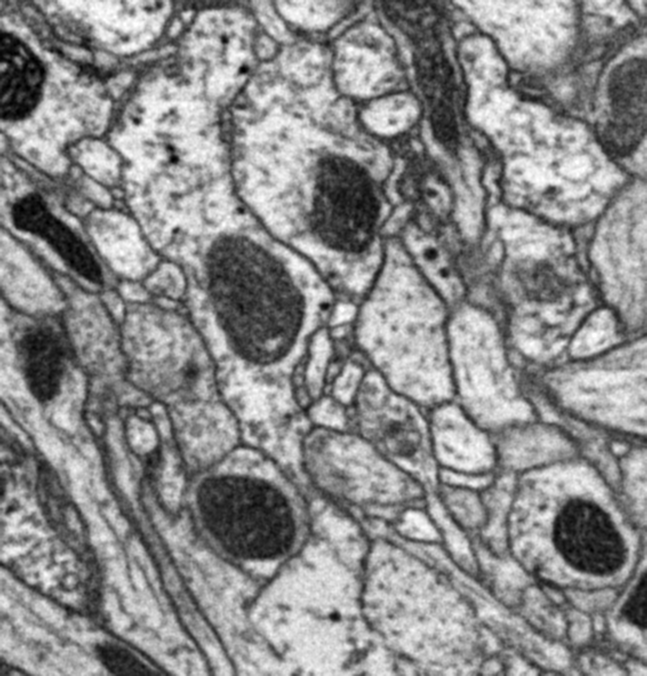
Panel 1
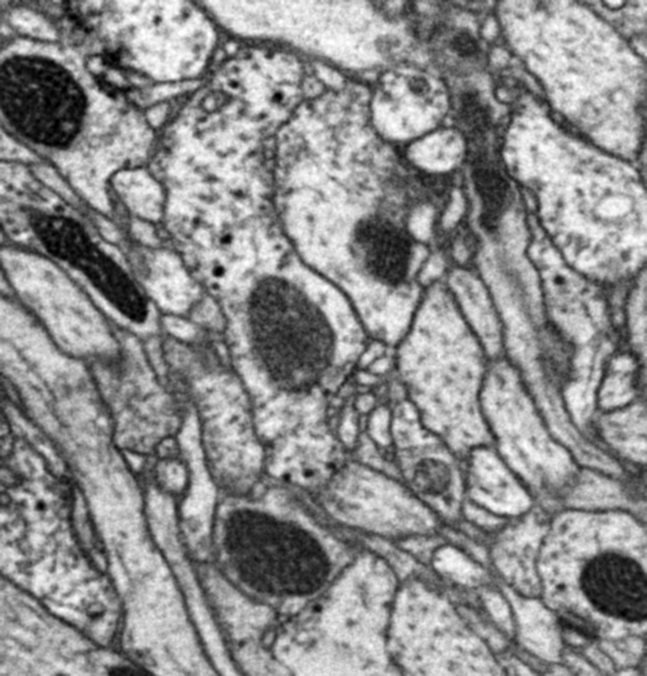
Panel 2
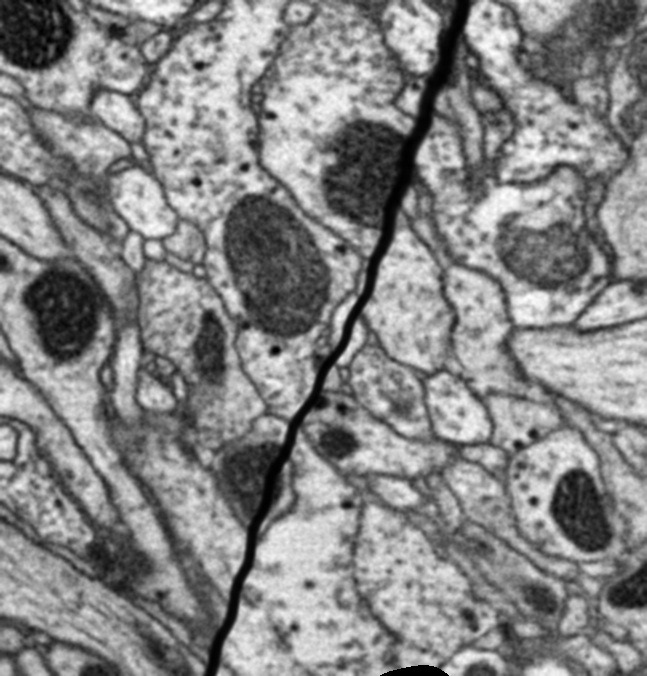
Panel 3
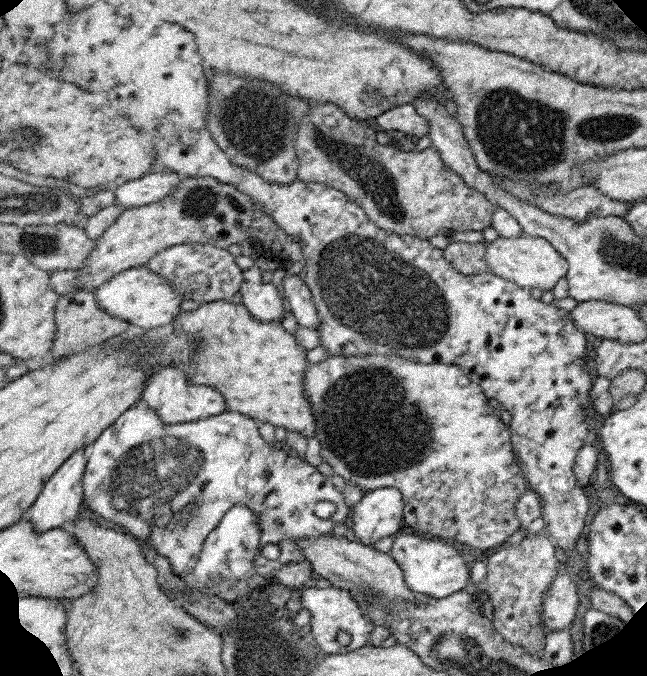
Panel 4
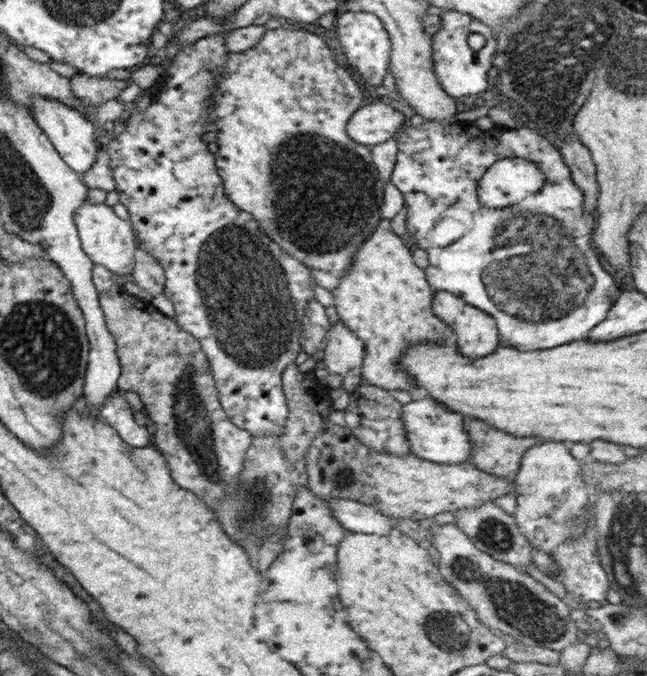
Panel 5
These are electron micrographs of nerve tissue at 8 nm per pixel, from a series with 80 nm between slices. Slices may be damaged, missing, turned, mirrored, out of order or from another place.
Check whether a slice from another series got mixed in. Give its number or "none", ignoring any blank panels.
none

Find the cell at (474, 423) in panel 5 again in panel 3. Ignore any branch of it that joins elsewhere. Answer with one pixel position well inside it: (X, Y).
(516, 422)

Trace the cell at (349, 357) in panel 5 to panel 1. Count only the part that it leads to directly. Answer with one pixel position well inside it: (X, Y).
(345, 386)

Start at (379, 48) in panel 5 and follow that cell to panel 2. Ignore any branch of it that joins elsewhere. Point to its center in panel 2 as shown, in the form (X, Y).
(408, 102)

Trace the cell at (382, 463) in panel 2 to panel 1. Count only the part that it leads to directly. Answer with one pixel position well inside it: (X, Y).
(327, 413)

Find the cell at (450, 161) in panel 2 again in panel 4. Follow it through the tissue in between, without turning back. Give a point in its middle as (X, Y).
(377, 514)

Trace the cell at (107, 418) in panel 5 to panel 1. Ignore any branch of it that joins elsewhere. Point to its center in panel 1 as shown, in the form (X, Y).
(143, 439)

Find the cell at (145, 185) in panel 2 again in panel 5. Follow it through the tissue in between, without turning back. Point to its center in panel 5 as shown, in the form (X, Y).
(73, 136)

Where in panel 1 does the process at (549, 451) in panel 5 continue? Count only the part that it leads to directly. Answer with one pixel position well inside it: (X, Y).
(565, 526)

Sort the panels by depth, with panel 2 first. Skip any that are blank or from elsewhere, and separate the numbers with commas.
2, 1, 3, 4, 5

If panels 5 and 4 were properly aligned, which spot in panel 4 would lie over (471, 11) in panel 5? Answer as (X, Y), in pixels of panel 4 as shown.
(365, 658)

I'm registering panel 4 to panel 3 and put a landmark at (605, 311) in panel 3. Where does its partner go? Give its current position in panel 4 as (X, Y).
(73, 470)

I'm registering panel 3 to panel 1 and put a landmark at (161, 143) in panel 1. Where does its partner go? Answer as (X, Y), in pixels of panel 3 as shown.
(192, 106)

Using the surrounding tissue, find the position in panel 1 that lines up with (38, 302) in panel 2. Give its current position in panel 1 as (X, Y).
(4, 275)

